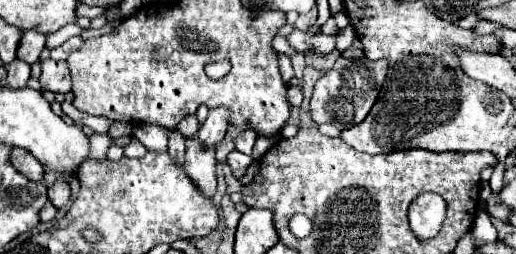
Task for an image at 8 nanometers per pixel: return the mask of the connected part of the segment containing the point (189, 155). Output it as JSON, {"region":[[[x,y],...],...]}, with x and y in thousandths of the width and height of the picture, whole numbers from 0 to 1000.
{"region":[[[362,539],[359,555],[362,555],[359,673],[397,776],[413,776],[421,744],[417,587],[393,587],[393,571],[378,555],[378,539]]]}

